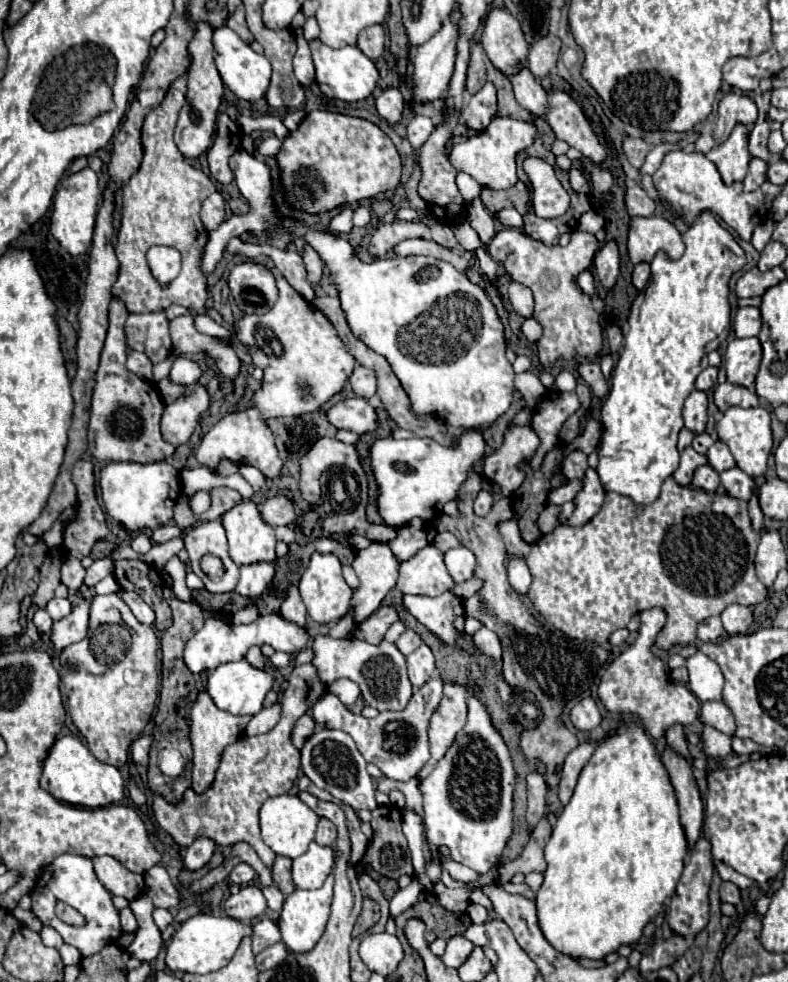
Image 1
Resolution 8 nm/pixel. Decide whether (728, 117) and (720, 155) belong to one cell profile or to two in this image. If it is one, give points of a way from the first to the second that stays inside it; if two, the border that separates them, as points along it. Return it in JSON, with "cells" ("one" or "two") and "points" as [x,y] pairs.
{"cells":"two","points":[[716,145],[723,144],[737,124],[744,124],[750,127]]}

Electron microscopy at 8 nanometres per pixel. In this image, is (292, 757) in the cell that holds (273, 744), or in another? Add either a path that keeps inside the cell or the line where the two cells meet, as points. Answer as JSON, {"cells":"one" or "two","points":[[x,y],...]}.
{"cells":"one","points":[[282,752]]}

